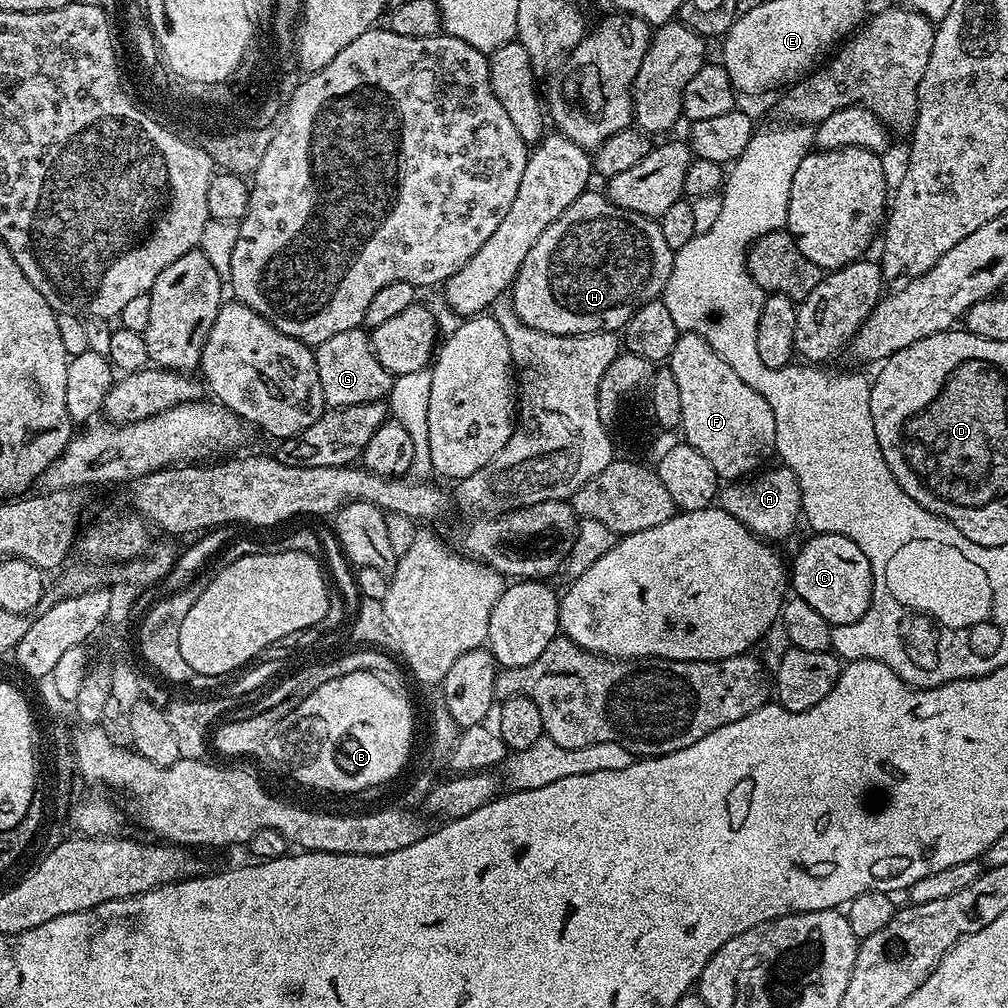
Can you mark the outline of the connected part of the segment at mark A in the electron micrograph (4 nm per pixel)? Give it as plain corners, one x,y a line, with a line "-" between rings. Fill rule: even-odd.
777,466
763,469
750,477
727,483
719,491
718,504
732,517
738,518
751,532
761,539
777,542
786,537
802,514
801,488
797,476
789,468

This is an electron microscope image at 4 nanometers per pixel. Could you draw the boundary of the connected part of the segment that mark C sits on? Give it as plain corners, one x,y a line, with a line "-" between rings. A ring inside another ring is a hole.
817,532
809,537
797,550
792,564
790,560
791,591
833,626
858,622
858,618
866,614
872,597
870,558
842,534

